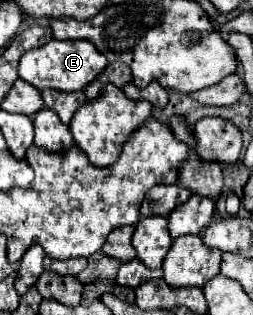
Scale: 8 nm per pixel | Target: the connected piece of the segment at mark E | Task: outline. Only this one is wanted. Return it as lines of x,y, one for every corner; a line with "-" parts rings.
53,39
43,47
27,51
19,61
19,77
33,85
35,89
55,89
55,91
83,91
97,75
107,67
107,59
89,41
59,41

